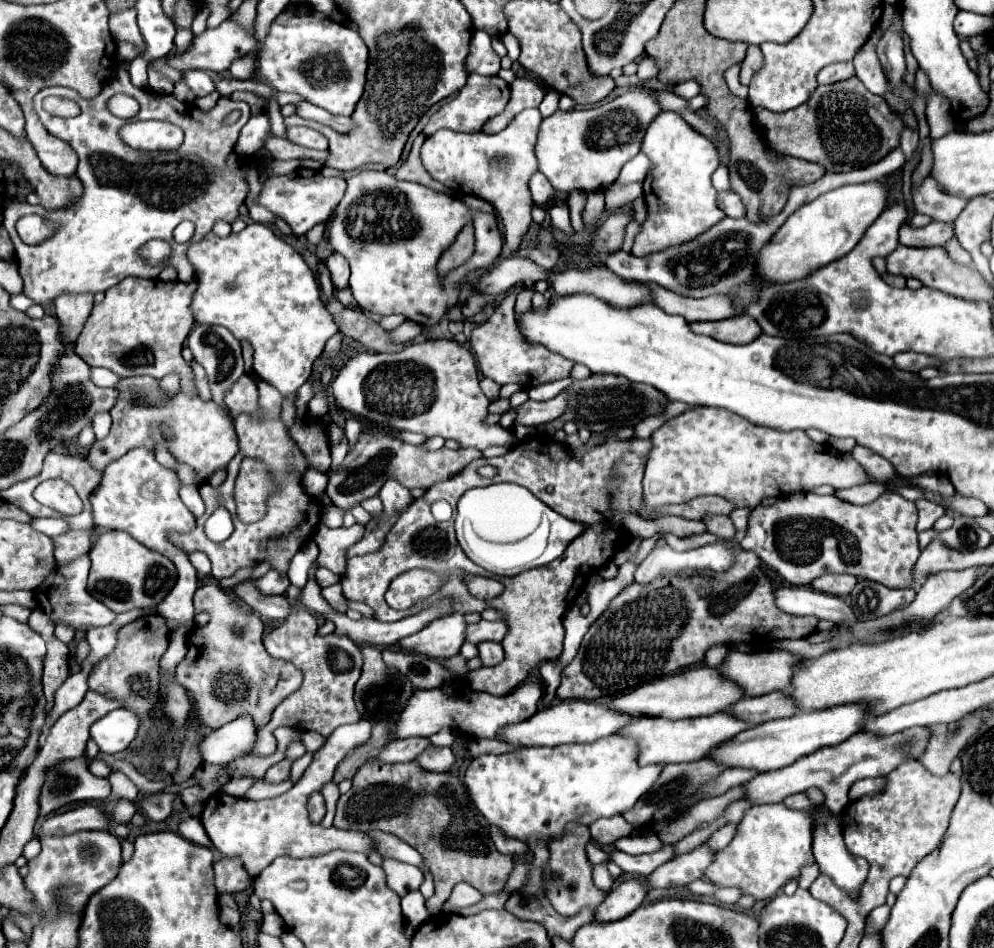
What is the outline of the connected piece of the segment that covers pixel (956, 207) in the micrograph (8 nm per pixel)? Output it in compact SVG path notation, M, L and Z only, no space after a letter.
M926 176L916 188L912 188L914 210L926 216L932 216L938 222L954 222L970 198L960 198L946 194L938 188L932 176Z

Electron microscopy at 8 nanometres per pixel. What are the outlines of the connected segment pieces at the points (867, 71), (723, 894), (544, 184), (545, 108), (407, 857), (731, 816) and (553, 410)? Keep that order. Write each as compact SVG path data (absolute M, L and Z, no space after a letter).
M878 26L872 36L868 38L868 42L860 48L860 52L856 52L854 56L854 68L856 68L856 76L864 82L864 86L872 92L872 94L884 94L888 90L888 80L882 72L882 66L878 62L876 56L876 42L882 36L882 28Z
M721 888L715 893L715 898L725 904L735 904L741 896L737 888Z
M536 172L530 182L528 182L528 188L530 188L530 194L532 194L532 200L534 204L540 204L540 206L546 206L550 204L554 198L556 198L556 190L552 188L552 184L548 182L548 178L540 172Z
M550 90L550 94L542 100L542 104L540 104L540 114L546 118L546 116L550 116L550 114L554 114L556 110L558 110L558 100L560 100L560 92L556 92L556 90Z
M370 832L370 836L376 836L376 840L380 840L380 844L384 844L384 848L388 848L388 852L392 852L392 856L396 856L396 860L410 862L418 868L422 866L422 862L424 862L422 854L416 848L404 844L402 840L396 840L396 836L388 836L384 832Z
M738 800L738 802L732 802L728 808L726 808L726 816L728 816L728 822L740 822L742 816L746 814L746 810L750 810L752 806L748 806L748 800Z
M564 390L556 398L546 400L546 402L528 400L526 404L522 404L516 410L518 418L516 418L514 424L538 428L540 424L548 424L548 422L560 418L566 412L566 406L568 406L568 392L564 392Z

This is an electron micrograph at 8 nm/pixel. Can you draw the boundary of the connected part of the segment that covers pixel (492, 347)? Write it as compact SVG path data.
M516 292L506 294L502 304L494 310L494 314L480 326L474 328L470 344L476 354L476 360L480 364L480 370L484 376L492 378L500 386L504 384L520 384L524 390L546 384L564 376L570 376L570 370L574 366L572 360L564 360L564 356L556 352L548 352L546 346L542 344L528 344L522 340L522 334L516 328L516 318L514 318L514 302L516 302Z

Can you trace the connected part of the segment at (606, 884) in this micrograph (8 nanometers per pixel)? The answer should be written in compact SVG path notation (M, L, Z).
M606 864L594 866L594 884L596 884L600 890L608 892L608 890L612 888L612 882L614 882L614 878L612 878L610 872L606 870Z

